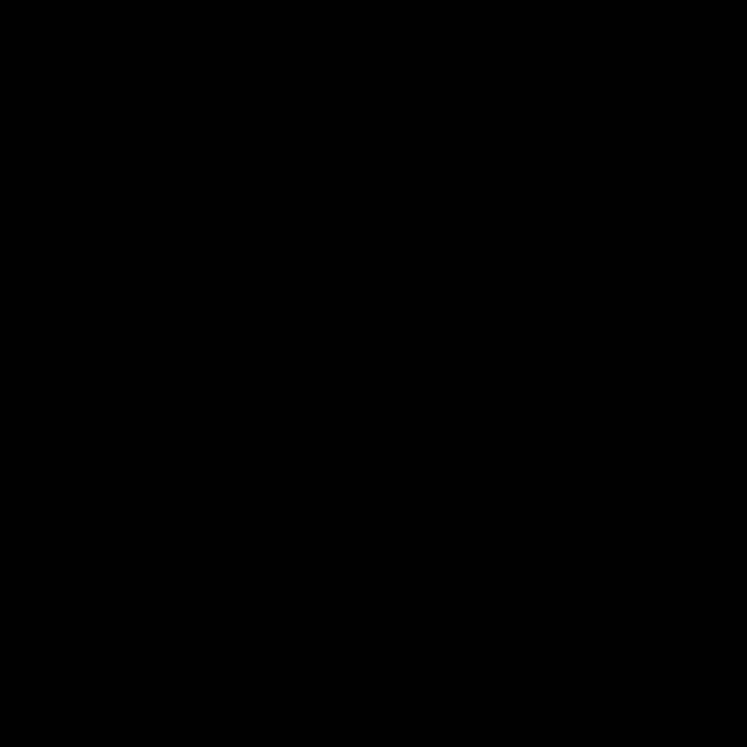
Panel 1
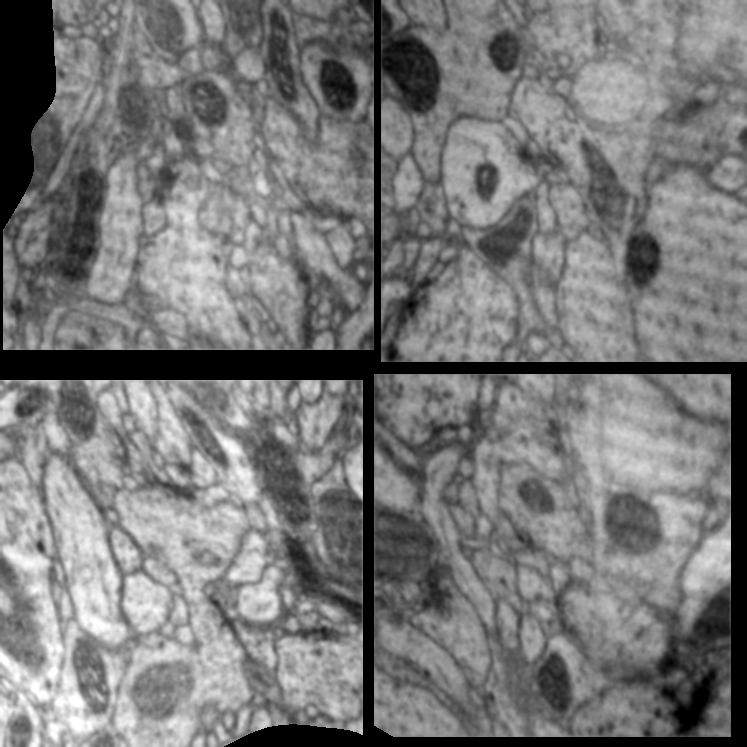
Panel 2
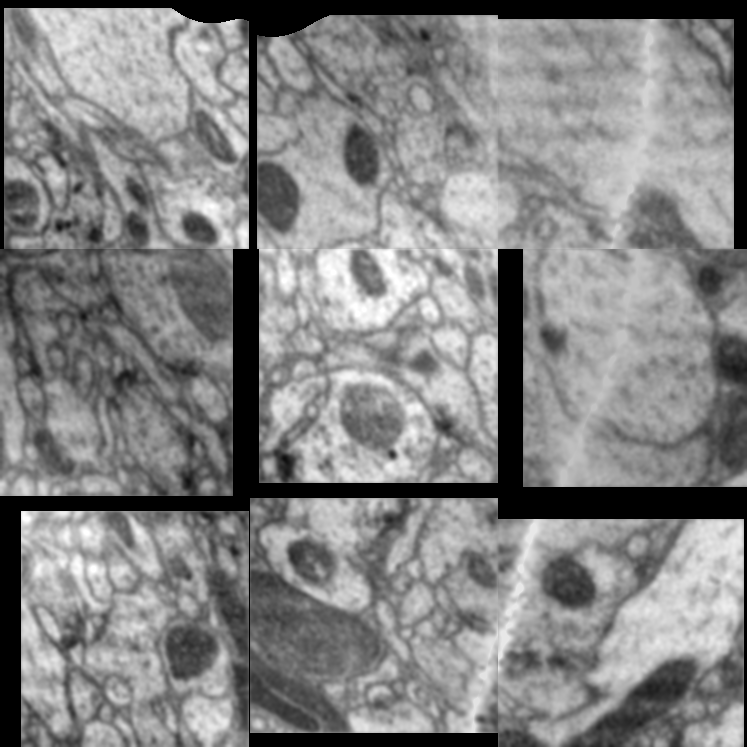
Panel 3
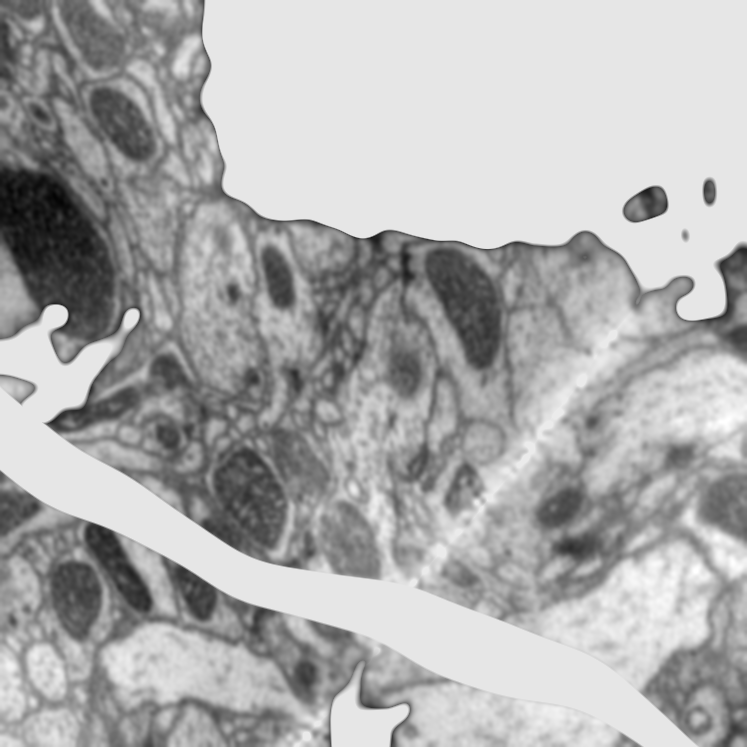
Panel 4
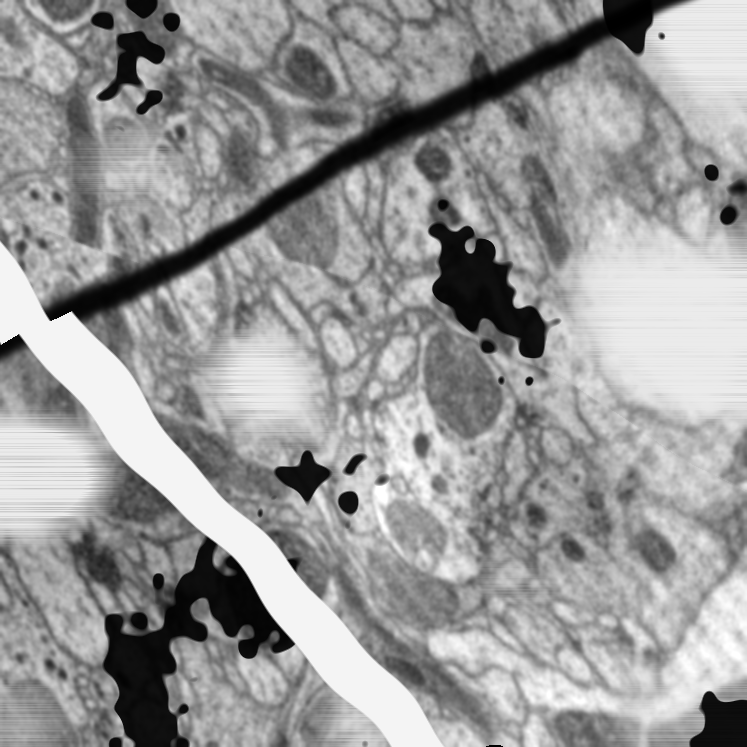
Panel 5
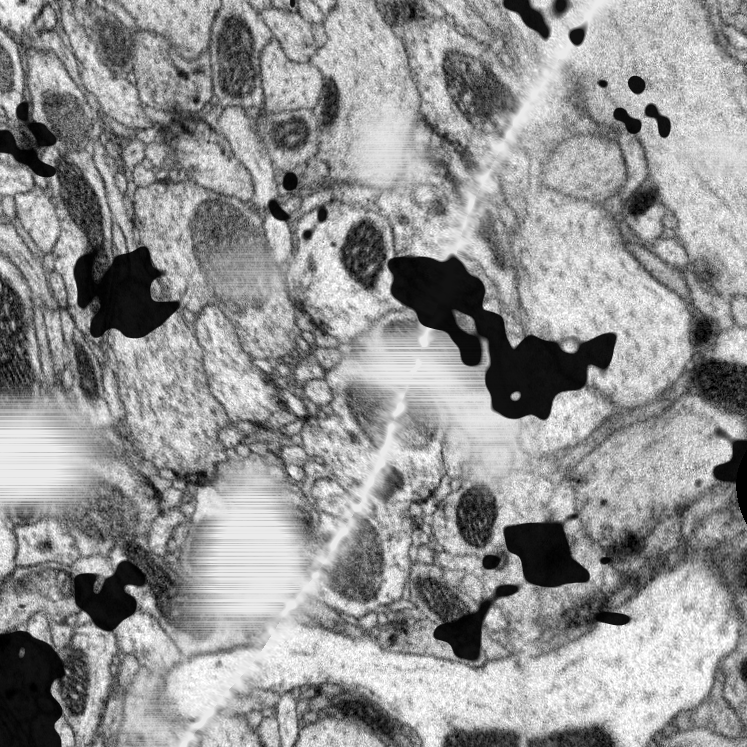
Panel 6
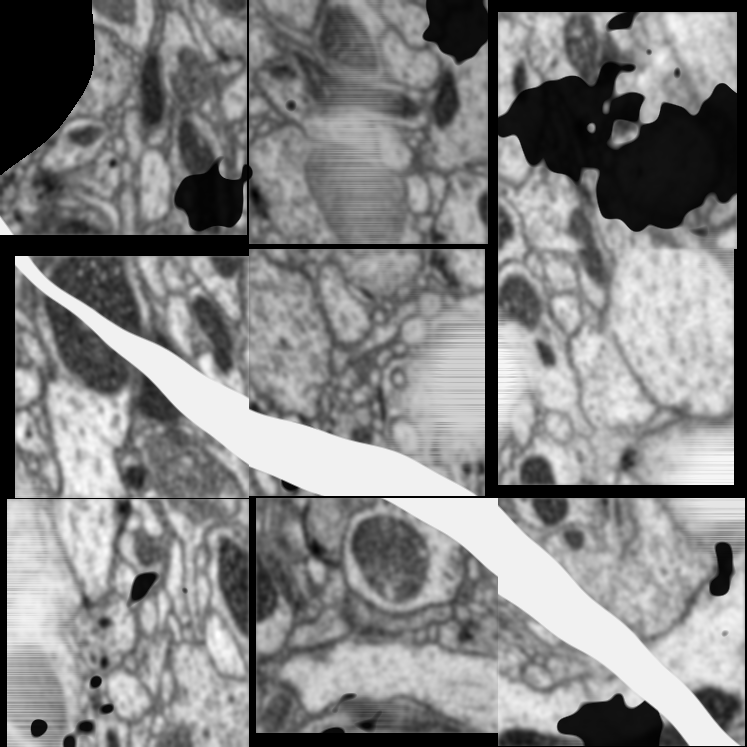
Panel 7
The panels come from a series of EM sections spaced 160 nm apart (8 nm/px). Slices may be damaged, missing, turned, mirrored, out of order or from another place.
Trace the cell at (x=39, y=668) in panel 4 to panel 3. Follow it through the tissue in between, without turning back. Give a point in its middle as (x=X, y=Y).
(x=102, y=746)

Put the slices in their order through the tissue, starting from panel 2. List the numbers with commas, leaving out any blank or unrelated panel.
2, 3, 5, 7, 6, 4

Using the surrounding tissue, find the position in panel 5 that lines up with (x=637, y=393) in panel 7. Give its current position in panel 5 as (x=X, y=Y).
(x=613, y=382)

